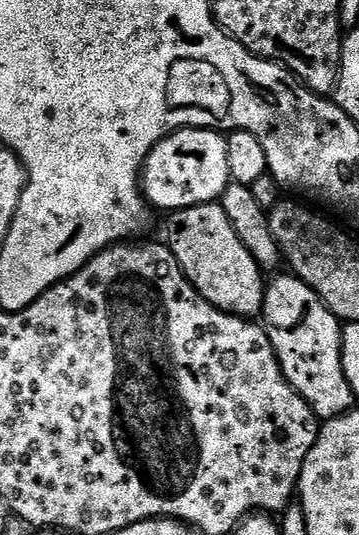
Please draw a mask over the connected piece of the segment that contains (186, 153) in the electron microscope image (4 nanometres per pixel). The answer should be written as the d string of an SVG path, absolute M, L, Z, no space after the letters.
M182 128L179 132L163 137L151 150L143 169L143 191L146 200L154 209L166 208L166 213L169 214L182 208L199 207L200 204L220 201L225 187L230 183L225 136L211 128Z

